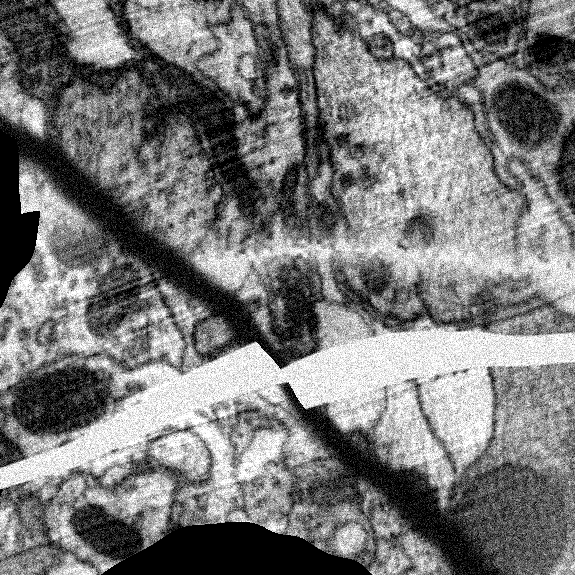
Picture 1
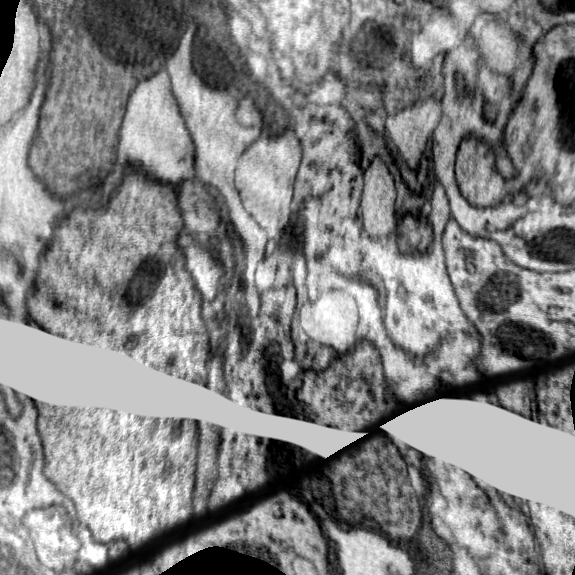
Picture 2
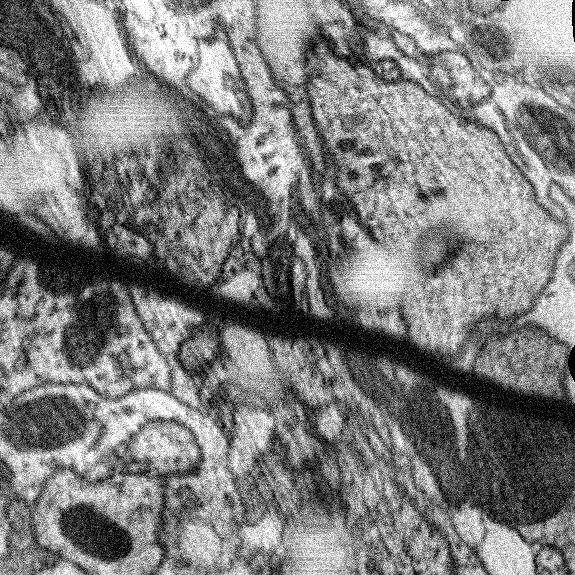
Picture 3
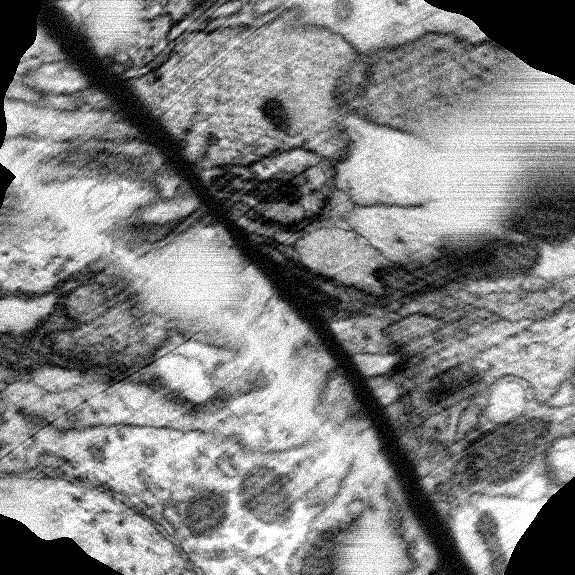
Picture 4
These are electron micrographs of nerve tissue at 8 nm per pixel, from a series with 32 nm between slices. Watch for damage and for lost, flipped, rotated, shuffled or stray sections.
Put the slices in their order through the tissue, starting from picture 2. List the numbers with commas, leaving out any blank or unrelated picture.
2, 3, 1, 4

